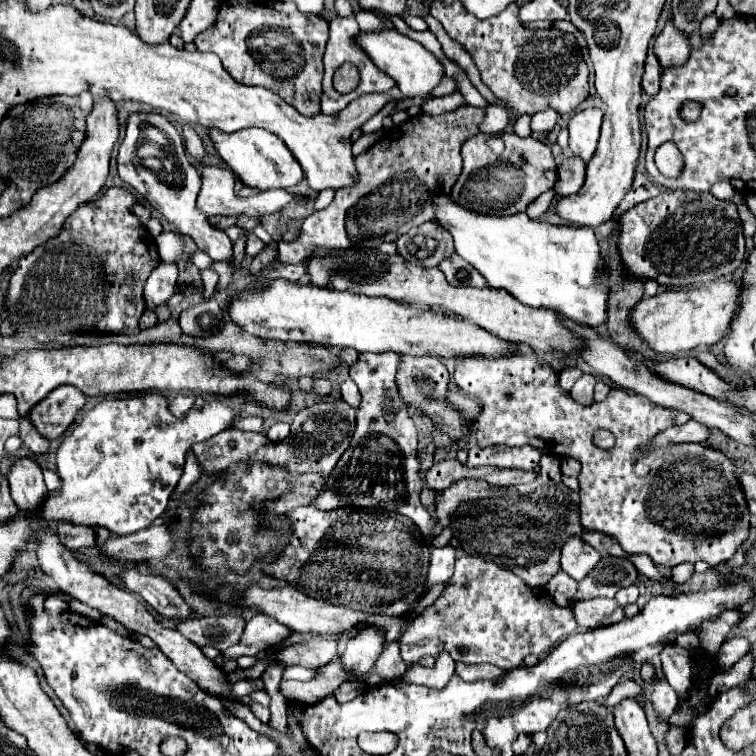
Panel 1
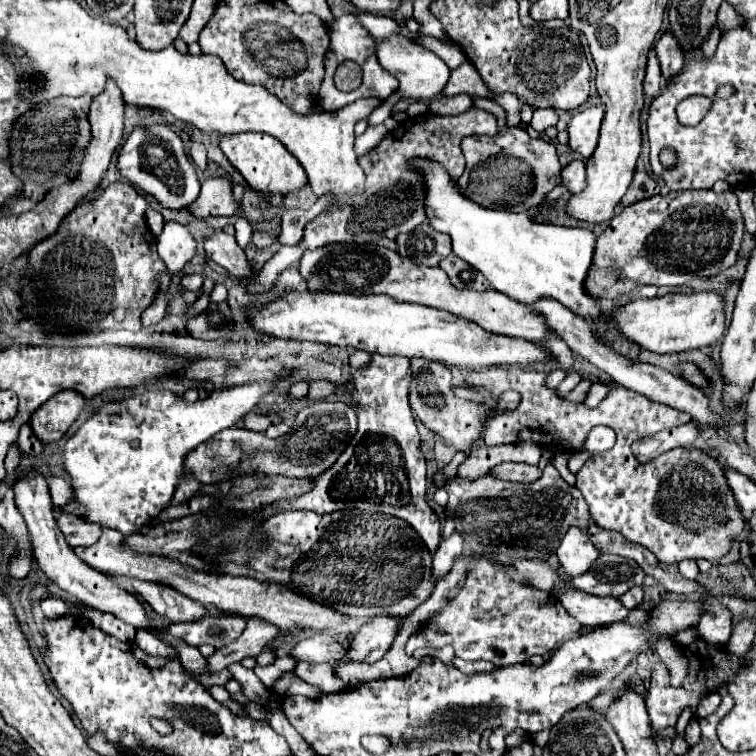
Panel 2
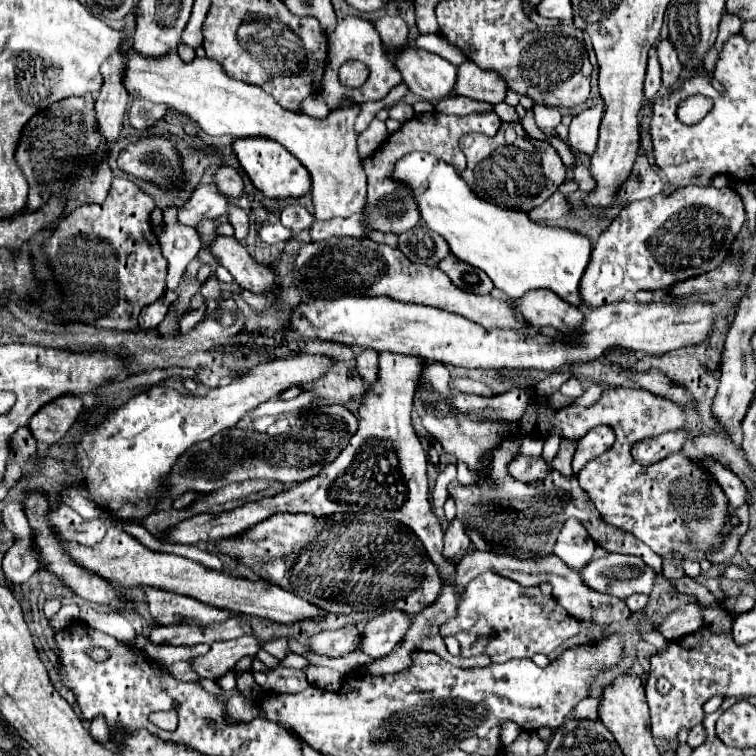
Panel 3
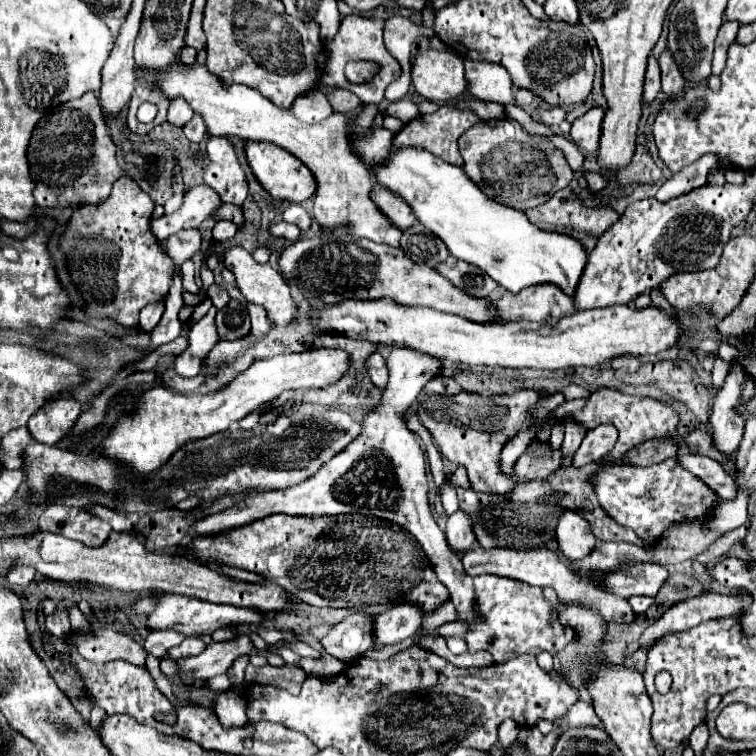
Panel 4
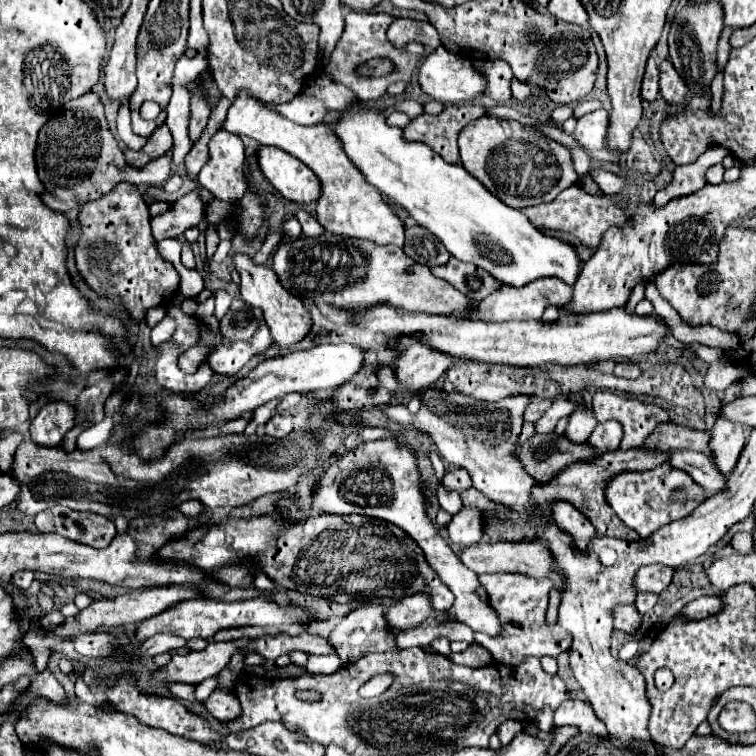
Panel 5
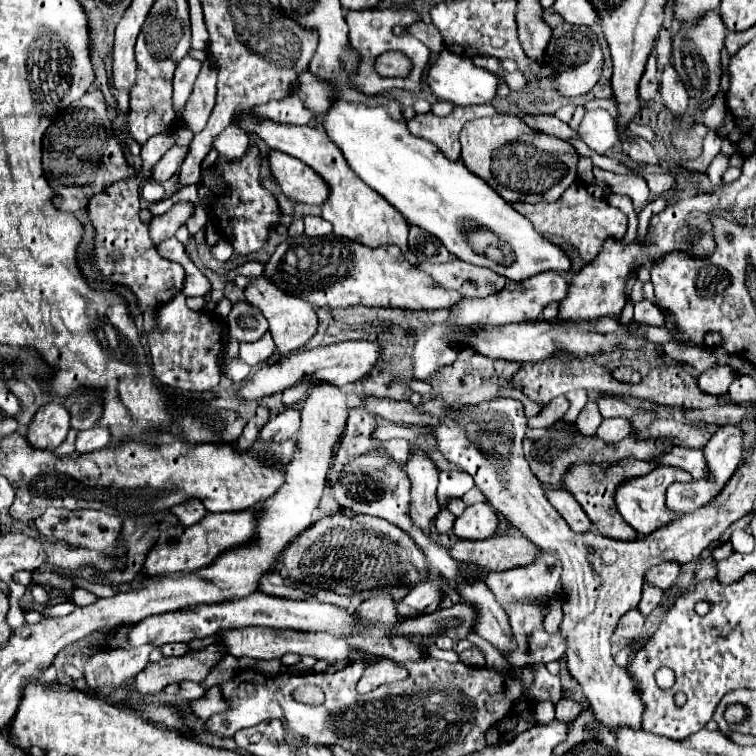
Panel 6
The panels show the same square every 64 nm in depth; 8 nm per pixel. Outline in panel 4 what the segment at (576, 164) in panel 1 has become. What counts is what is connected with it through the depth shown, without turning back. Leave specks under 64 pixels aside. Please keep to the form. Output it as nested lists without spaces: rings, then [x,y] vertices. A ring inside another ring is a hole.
[[[584,172],[584,178],[586,178],[588,188],[590,188],[592,192],[600,192],[600,190],[604,190],[604,188],[608,186],[606,176],[602,176],[600,172]]]

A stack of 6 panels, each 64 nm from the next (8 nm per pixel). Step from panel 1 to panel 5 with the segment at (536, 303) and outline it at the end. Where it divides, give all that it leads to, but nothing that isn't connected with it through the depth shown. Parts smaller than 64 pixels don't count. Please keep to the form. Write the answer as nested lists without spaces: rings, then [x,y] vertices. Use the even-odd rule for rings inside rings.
[[[352,106],[350,114],[338,120],[336,134],[344,144],[344,152],[366,176],[366,180],[374,184],[392,204],[404,208],[420,226],[430,230],[454,258],[462,262],[472,262],[478,268],[490,272],[498,282],[514,288],[522,288],[538,278],[558,278],[564,284],[574,286],[582,270],[582,260],[576,248],[556,236],[548,236],[534,228],[530,220],[522,214],[522,210],[510,208],[500,202],[478,180],[474,180],[474,176],[470,176],[462,168],[462,164],[444,162],[434,150],[430,150],[422,142],[402,140],[402,130],[386,126],[384,116],[374,110],[358,110],[356,106]]]

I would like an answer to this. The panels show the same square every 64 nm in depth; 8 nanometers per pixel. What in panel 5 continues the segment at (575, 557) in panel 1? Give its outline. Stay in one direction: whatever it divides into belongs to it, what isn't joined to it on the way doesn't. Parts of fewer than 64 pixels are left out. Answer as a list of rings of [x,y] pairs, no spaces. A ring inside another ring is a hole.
[[[554,502],[554,520],[558,528],[572,538],[570,546],[576,552],[584,552],[590,546],[590,542],[596,538],[590,520],[586,520],[586,516],[582,516],[582,512],[578,512],[572,504]]]

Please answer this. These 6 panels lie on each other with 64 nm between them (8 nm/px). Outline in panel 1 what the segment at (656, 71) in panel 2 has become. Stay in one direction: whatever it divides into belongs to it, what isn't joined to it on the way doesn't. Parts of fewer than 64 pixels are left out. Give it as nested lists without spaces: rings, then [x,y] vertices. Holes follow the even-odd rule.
[[[650,50],[648,58],[646,58],[646,72],[642,76],[642,90],[648,96],[658,94],[658,90],[660,90],[660,74],[662,74],[662,66],[660,66],[658,58],[654,56],[654,52]]]

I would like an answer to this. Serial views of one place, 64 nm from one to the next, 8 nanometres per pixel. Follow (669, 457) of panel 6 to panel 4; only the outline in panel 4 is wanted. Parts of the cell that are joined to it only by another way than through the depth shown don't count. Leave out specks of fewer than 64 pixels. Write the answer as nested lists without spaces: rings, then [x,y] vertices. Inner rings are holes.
[[[688,454],[688,456],[678,456],[680,464],[690,470],[694,476],[702,478],[702,482],[706,482],[710,488],[714,488],[714,492],[718,492],[718,496],[722,500],[736,500],[738,494],[738,482],[736,478],[724,470],[722,464],[718,464],[716,460],[702,456],[702,454]]]

